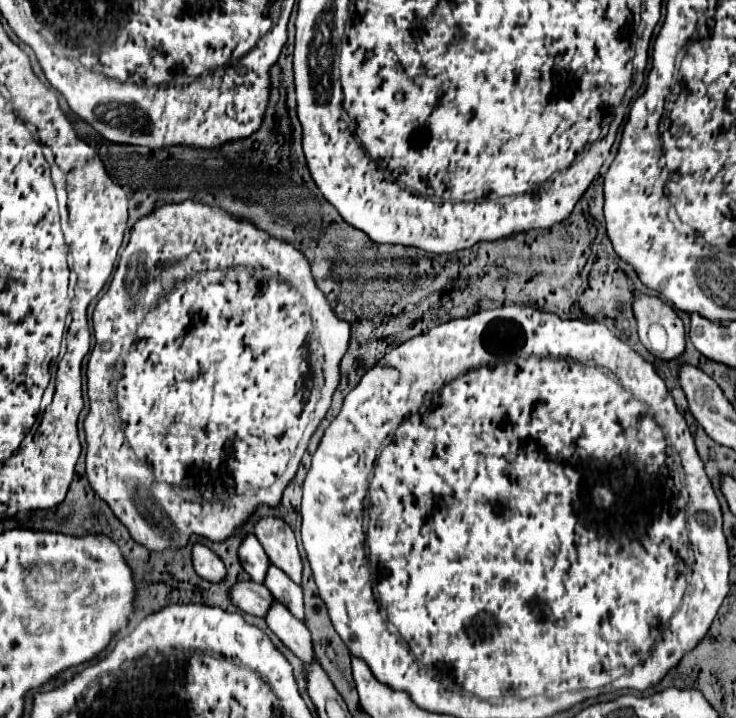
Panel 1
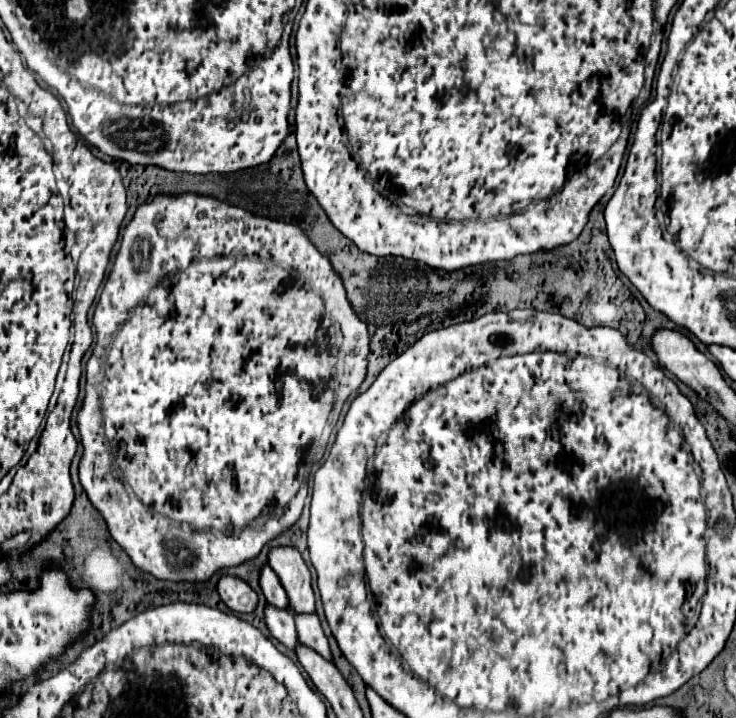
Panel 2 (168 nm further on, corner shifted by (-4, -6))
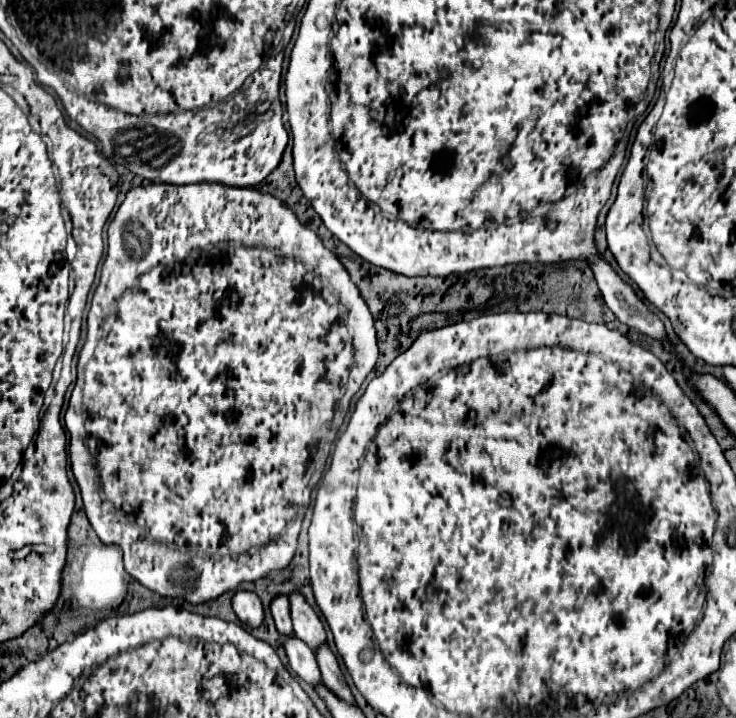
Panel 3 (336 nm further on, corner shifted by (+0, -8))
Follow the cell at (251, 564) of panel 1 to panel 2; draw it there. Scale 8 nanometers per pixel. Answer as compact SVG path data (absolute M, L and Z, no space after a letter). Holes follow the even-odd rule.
M263 566L263 570L261 570L261 588L263 588L263 594L271 606L287 608L287 604L289 604L287 594L285 594L277 574L269 566Z

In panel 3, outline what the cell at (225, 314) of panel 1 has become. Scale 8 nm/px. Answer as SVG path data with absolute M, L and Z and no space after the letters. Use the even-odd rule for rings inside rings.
M145 184L139 188L133 188L127 192L127 198L123 200L123 204L119 206L113 222L109 224L107 230L107 256L101 268L101 280L99 286L93 294L91 300L91 310L87 316L87 336L97 336L97 344L95 350L91 354L91 358L87 360L87 364L83 366L83 384L77 384L77 390L73 392L75 396L69 400L69 408L65 412L65 428L69 430L69 460L71 460L71 470L73 476L81 488L81 496L83 496L83 506L87 512L87 518L93 526L93 530L97 532L97 536L101 538L103 544L117 544L123 550L123 562L125 562L125 570L127 574L131 574L135 580L139 580L143 586L147 586L149 590L161 594L161 596L173 596L173 598L185 598L191 604L201 604L207 600L217 598L219 594L233 590L239 582L243 580L257 580L261 576L267 576L271 570L279 570L285 568L298 546L298 536L303 521L303 512L309 506L309 494L311 488L319 482L323 468L325 468L325 460L329 456L329 448L331 442L349 410L349 402L353 398L353 394L359 390L361 382L365 380L365 376L373 370L379 350L377 350L377 338L375 338L375 326L373 326L373 316L369 312L367 306L363 306L363 298L359 296L357 286L351 282L347 270L343 268L343 264L339 262L339 258L329 252L323 242L319 240L319 236L305 228L295 214L281 204L281 200L273 198L273 196L265 196L259 194L251 188L229 188L229 186L221 186L221 184L189 184L189 186L173 186L173 184ZM97 472L99 476L99 484L101 484L101 498L91 498L91 478Z

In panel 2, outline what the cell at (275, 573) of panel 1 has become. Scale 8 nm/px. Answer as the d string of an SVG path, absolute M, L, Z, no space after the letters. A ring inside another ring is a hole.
M287 608L293 616L295 616L295 626L299 632L299 640L309 646L311 650L315 650L317 654L321 654L323 658L329 658L333 662L333 654L329 650L329 642L323 634L323 628L319 624L317 614L295 614L291 608Z

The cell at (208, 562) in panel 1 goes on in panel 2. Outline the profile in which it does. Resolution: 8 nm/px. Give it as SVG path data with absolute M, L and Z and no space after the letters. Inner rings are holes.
M223 576L217 584L219 596L221 600L233 610L233 612L241 612L241 614L249 614L257 608L257 594L253 592L253 588L243 582L241 578L235 576Z

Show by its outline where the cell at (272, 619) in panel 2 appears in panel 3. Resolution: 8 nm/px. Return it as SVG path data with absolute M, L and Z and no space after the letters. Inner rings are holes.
M281 634L281 642L283 642L283 648L287 652L291 670L299 678L303 678L307 684L311 684L311 686L317 684L321 680L321 674L319 674L313 650L301 638L297 638L295 634L291 634L291 636Z

